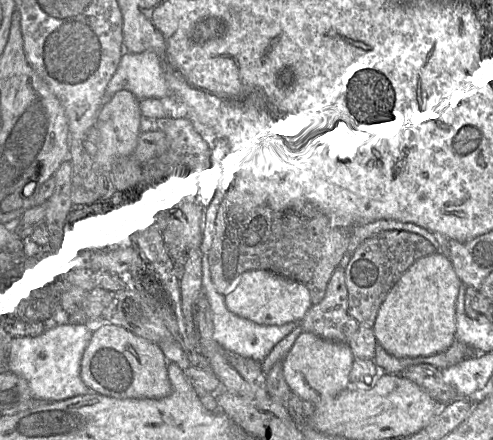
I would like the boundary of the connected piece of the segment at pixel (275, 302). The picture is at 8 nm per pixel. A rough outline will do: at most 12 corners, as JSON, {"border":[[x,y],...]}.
{"border":[[264,269],[224,294],[260,325],[299,323],[312,306],[303,283]]}

